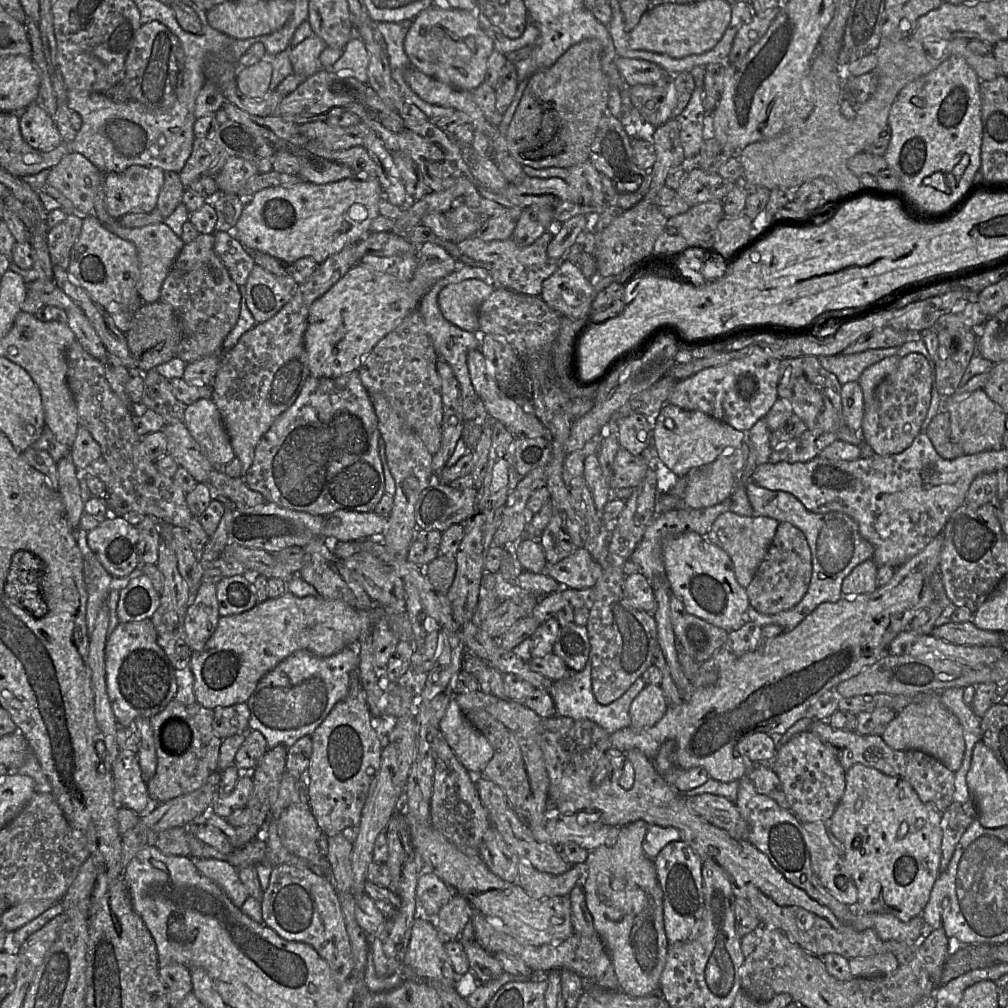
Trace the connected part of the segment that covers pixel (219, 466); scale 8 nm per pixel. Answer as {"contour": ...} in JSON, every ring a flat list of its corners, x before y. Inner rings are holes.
{"contour":[[211,398,187,406,184,423,215,470,224,470,236,457,220,412]]}

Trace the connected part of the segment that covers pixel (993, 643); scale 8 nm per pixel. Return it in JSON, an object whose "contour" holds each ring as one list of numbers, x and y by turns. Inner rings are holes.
{"contour":[[971,621,946,623,934,627,932,636,952,644,978,647,1002,647,1001,633,977,628]]}

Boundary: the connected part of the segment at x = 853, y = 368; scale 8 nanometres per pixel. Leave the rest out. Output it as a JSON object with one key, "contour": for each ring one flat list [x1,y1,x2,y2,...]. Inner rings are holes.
{"contour":[[898,347,870,349,861,353,820,356,818,361,825,370,834,374,841,385,857,382,862,372,884,358,897,355]]}

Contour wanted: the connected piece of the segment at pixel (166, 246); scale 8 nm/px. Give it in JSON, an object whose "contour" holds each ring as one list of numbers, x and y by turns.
{"contour":[[119,220,104,225,110,232,118,237,132,242,138,251,140,261,141,279,139,282,139,295,144,303,153,303,160,300,162,285,171,271,173,264,185,243,164,222,149,224,139,228,125,228]]}

